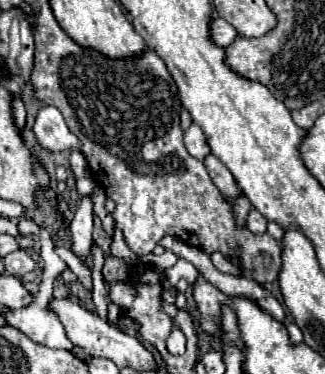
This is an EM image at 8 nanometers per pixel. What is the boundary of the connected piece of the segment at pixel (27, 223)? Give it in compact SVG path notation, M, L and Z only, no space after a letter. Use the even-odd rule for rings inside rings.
M23 216L19 220L18 228L22 234L33 234L38 236L40 234L39 226L30 217Z

